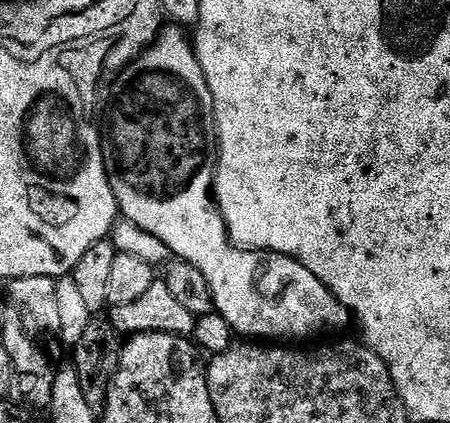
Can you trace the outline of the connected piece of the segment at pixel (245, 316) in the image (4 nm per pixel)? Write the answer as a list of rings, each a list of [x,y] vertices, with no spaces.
[[[165,26],[161,28],[160,35],[140,55],[137,60],[123,69],[124,75],[124,93],[121,94],[120,100],[112,104],[112,109],[108,112],[108,120],[112,125],[106,128],[106,163],[108,166],[108,177],[112,183],[112,189],[116,195],[116,205],[118,212],[123,219],[130,221],[134,226],[146,230],[148,234],[154,234],[168,247],[169,253],[177,260],[184,260],[190,266],[202,270],[202,275],[206,277],[206,282],[210,282],[212,287],[212,297],[216,303],[215,311],[219,312],[226,322],[230,322],[233,333],[240,338],[251,338],[256,342],[312,342],[315,336],[324,336],[327,332],[340,332],[350,324],[350,313],[347,308],[334,298],[322,281],[314,278],[302,262],[298,262],[289,256],[283,256],[277,252],[258,252],[255,250],[245,250],[235,247],[231,237],[228,236],[228,227],[224,221],[224,216],[216,206],[216,197],[214,195],[214,185],[216,183],[216,162],[218,159],[218,141],[216,138],[216,111],[214,110],[214,98],[210,94],[210,86],[206,82],[206,74],[202,74],[200,59],[196,57],[196,49],[193,41],[190,39],[183,27]]]

